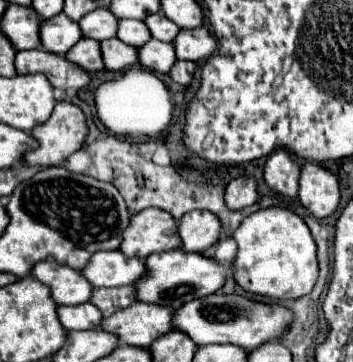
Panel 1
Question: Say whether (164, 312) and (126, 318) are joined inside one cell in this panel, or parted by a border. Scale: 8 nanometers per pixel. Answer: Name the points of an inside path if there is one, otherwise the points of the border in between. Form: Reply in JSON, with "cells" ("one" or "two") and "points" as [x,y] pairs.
{"cells":"one","points":[[146,319],[132,312]]}

